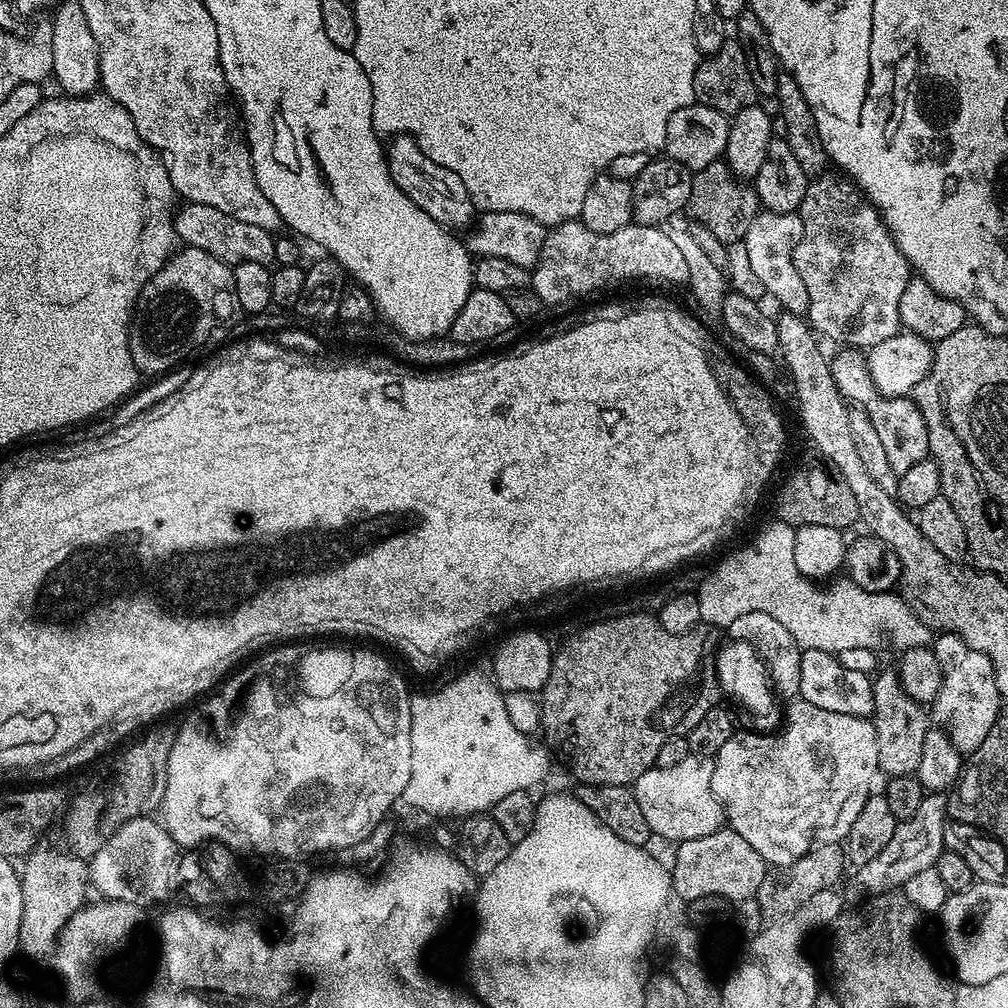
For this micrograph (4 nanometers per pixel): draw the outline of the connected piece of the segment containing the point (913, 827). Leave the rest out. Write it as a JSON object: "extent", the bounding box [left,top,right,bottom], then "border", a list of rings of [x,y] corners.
{"extent":[852,793,947,897],"border":[[[943,793],[926,794],[914,817],[899,821],[885,849],[873,861],[855,869],[852,878],[862,878],[862,890],[868,891],[874,897],[901,889],[919,871],[933,867],[945,851],[947,818],[947,797]]]}

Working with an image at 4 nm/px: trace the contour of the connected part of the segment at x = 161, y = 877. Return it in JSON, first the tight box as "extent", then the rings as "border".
{"extent":[87,815,182,906],"border":[[[140,815],[115,827],[97,845],[87,863],[87,881],[101,899],[134,902],[147,906],[167,898],[182,886],[180,848],[171,833],[150,816]]]}

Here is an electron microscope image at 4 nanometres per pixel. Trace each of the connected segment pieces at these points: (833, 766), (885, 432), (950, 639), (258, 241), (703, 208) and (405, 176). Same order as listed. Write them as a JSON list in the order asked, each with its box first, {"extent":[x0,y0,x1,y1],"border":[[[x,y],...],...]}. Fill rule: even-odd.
[{"extent":[712,698,878,858],"border":[[[796,698],[791,701],[788,713],[782,716],[782,727],[775,734],[765,734],[755,730],[748,732],[737,731],[730,738],[730,742],[722,745],[722,750],[718,750],[712,761],[712,789],[717,800],[724,806],[726,824],[731,831],[737,832],[754,850],[763,853],[769,844],[772,848],[777,848],[780,852],[785,852],[788,858],[805,856],[813,848],[821,844],[840,844],[848,839],[850,826],[854,826],[854,818],[858,818],[858,813],[862,806],[866,806],[869,796],[873,795],[872,779],[878,776],[878,738],[876,737],[876,726],[871,719],[863,716],[851,716],[850,714],[836,714],[834,710],[822,710],[810,702]]]},{"extent":[830,350,929,474],"border":[[[840,350],[836,357],[834,355],[831,357],[830,363],[832,377],[836,379],[841,389],[847,390],[849,388],[852,392],[870,393],[865,400],[862,400],[862,406],[867,410],[874,430],[878,430],[878,438],[882,438],[882,446],[886,446],[886,458],[896,473],[901,474],[916,463],[922,463],[929,459],[926,422],[922,418],[915,400],[902,396],[888,399],[873,390],[865,359],[859,351]]]},{"extent":[930,635,1002,754],"border":[[[937,635],[934,651],[940,663],[942,686],[935,704],[930,708],[931,723],[944,732],[954,750],[971,754],[982,746],[986,734],[990,734],[990,726],[994,726],[994,718],[998,718],[1002,707],[994,666],[986,654],[971,648],[960,636]]]},{"extent":[174,203,274,266],"border":[[[185,203],[179,214],[184,220],[175,217],[174,227],[176,235],[184,232],[180,240],[185,236],[188,239],[184,244],[204,250],[214,258],[220,259],[224,264],[235,266],[242,262],[258,262],[259,264],[271,265],[274,261],[274,236],[262,226],[254,226],[250,222],[242,222],[222,210],[214,210],[214,206],[205,204]]]},{"extent":[686,159,758,245],"border":[[[723,159],[710,162],[710,166],[698,170],[692,178],[692,189],[690,190],[690,198],[688,199],[688,207],[686,209],[687,215],[692,215],[691,219],[695,223],[706,226],[706,230],[710,230],[710,234],[714,234],[714,238],[718,238],[726,245],[730,245],[736,241],[743,241],[744,236],[750,228],[750,224],[754,221],[758,213],[755,187],[748,186],[748,188],[743,188],[740,184],[743,183],[732,175],[727,163]]]},{"extent":[386,138,474,229],"border":[[[396,138],[391,143],[392,145],[389,143],[386,148],[388,169],[394,178],[394,182],[402,190],[402,194],[406,194],[406,198],[413,200],[421,210],[430,214],[430,218],[434,218],[445,228],[455,229],[455,224],[460,228],[466,227],[472,220],[474,205],[472,195],[468,193],[464,180],[458,178],[458,174],[445,165],[434,162],[429,156],[424,155],[416,147],[415,140]]]}]

